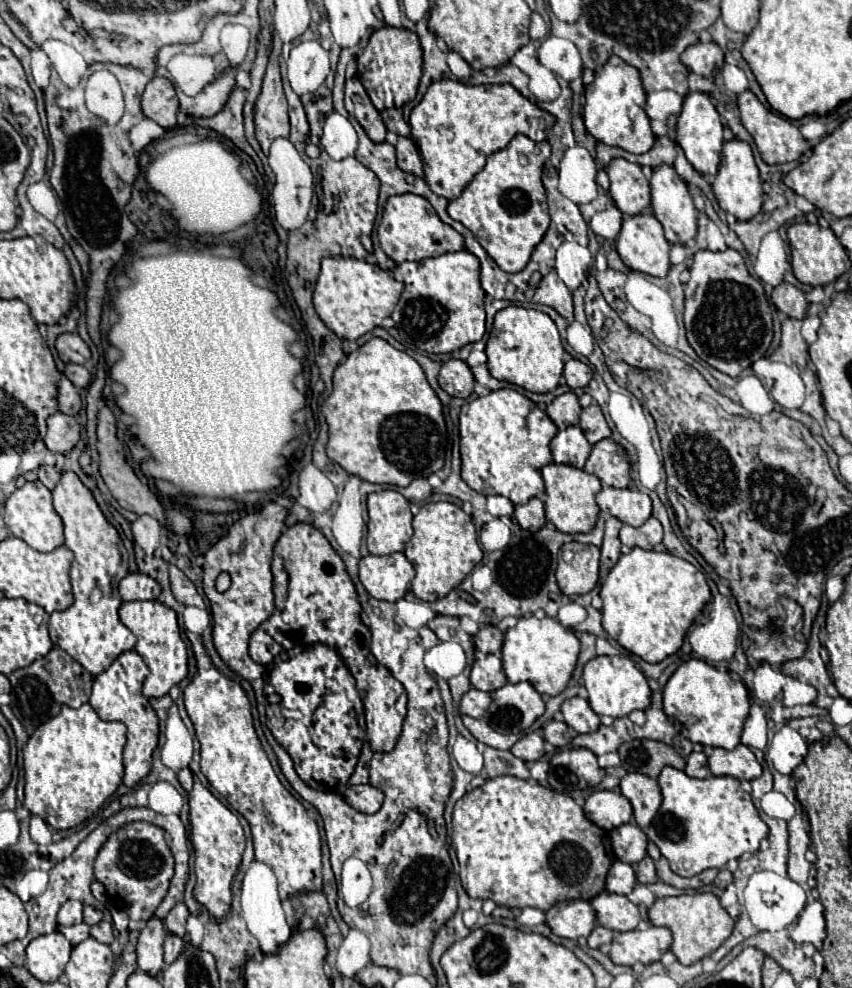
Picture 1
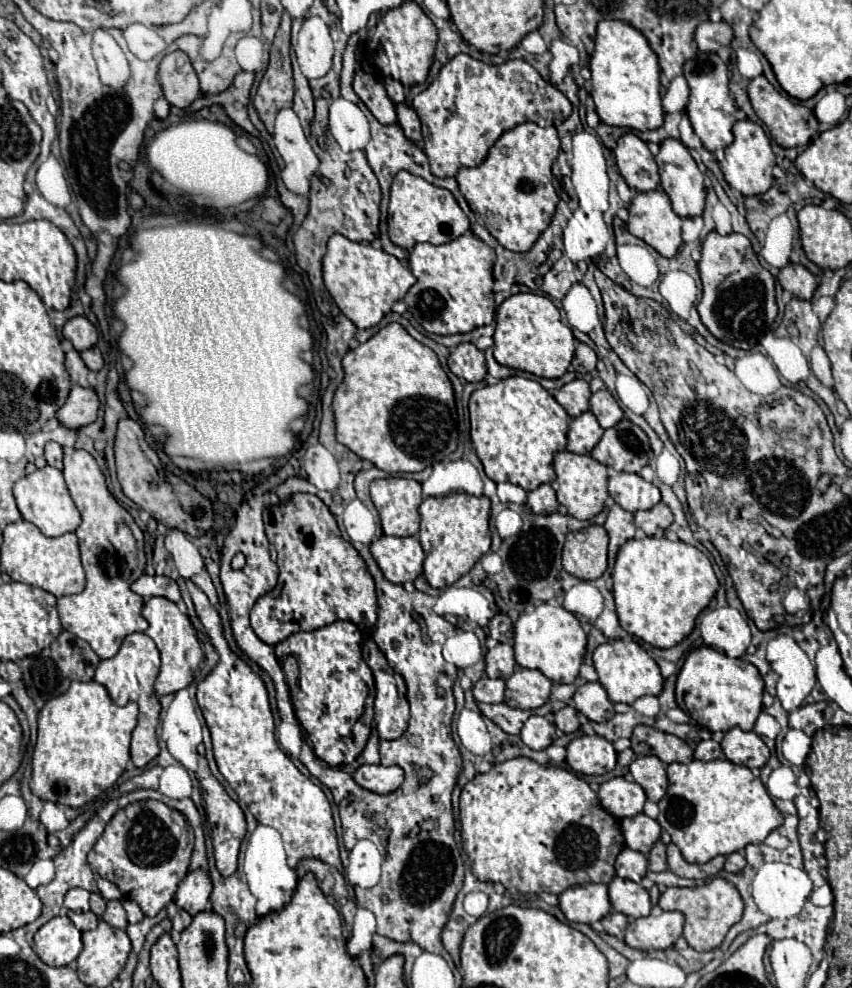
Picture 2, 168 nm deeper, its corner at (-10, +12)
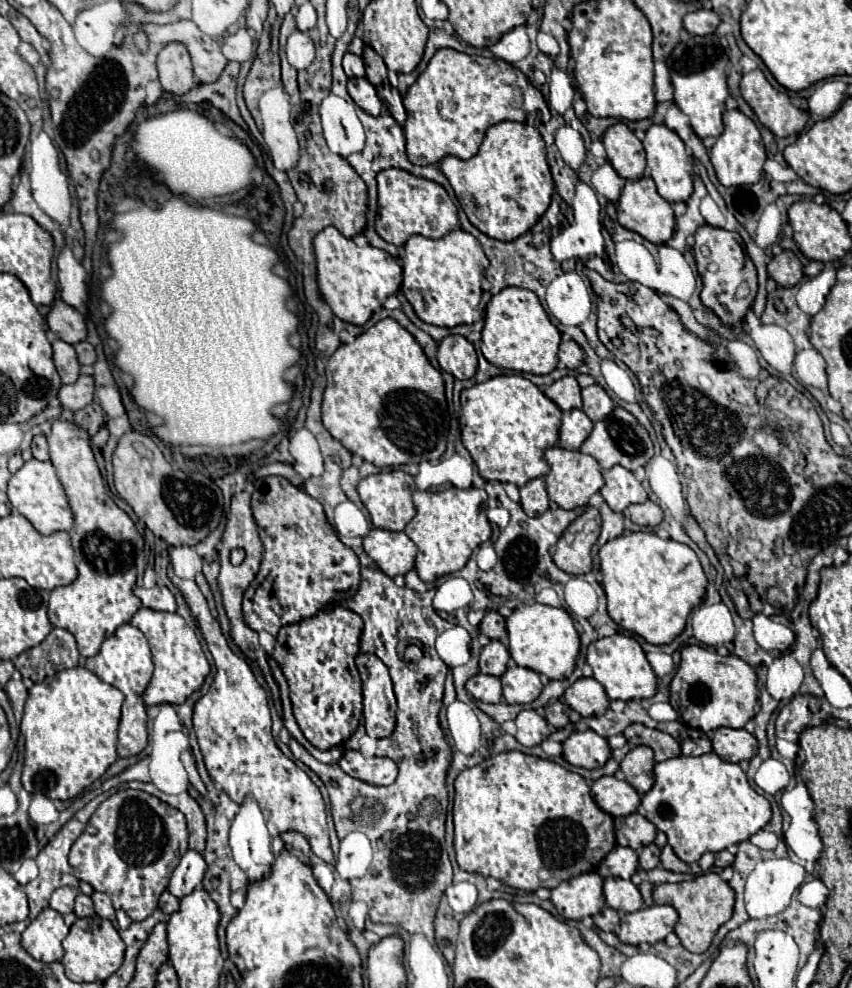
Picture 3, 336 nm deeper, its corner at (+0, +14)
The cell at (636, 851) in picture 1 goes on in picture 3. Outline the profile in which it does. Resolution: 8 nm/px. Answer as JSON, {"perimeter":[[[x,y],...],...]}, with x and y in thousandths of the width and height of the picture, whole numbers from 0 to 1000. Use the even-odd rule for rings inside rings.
{"perimeter":[[[742,823],[742,825],[735,825],[735,827],[723,827],[721,837],[723,837],[725,855],[739,857],[744,861],[756,859],[770,847],[770,837],[758,827],[754,827],[751,823]]]}

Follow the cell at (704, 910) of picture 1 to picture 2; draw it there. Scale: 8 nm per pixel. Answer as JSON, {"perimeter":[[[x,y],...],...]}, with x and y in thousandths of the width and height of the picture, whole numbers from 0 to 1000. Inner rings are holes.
{"perimeter":[[[840,888],[831,894],[826,894],[824,898],[812,898],[812,900],[808,900],[808,898],[784,898],[777,904],[772,916],[779,922],[800,922],[803,924],[803,928],[805,928],[803,950],[817,963],[833,963],[833,961],[845,959],[854,940],[862,934],[869,932],[871,922],[873,922],[873,914],[871,914],[866,900],[847,888]]]}

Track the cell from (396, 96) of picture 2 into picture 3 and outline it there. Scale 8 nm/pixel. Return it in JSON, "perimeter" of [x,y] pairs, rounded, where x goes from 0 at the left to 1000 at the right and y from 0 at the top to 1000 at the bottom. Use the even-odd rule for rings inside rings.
{"perimeter":[[[427,46],[427,54],[425,54],[425,62],[430,68],[430,80],[437,86],[448,86],[453,84],[453,66],[448,62],[448,58],[432,46]]]}

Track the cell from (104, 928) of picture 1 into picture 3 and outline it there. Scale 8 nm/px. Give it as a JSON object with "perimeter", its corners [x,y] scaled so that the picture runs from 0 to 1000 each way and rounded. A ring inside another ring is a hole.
{"perimeter":[[[110,902],[106,908],[108,908],[108,912],[110,912],[113,924],[115,924],[117,928],[122,928],[122,930],[129,930],[129,932],[134,934],[134,932],[136,932],[136,922],[134,922],[134,918],[131,918],[129,908],[122,906],[122,904],[113,904],[113,902]]]}

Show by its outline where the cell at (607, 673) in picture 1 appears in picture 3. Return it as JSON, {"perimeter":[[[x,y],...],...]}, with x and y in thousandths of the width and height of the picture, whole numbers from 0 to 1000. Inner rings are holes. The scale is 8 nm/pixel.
{"perimeter":[[[721,643],[721,645],[707,645],[690,655],[688,663],[690,673],[697,679],[697,687],[709,695],[711,703],[716,707],[763,707],[770,703],[770,693],[772,685],[765,679],[751,651],[742,643]]]}

